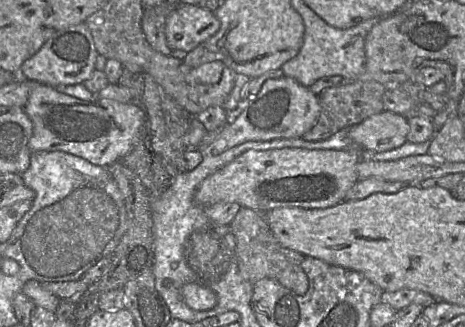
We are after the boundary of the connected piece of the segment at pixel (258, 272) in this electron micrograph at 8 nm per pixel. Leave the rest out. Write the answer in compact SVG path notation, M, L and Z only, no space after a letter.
M242 207L230 224L230 230L236 240L236 255L241 276L251 284L264 278L277 280L297 295L308 290L308 278L302 269L304 255L283 247L273 235L265 212Z

